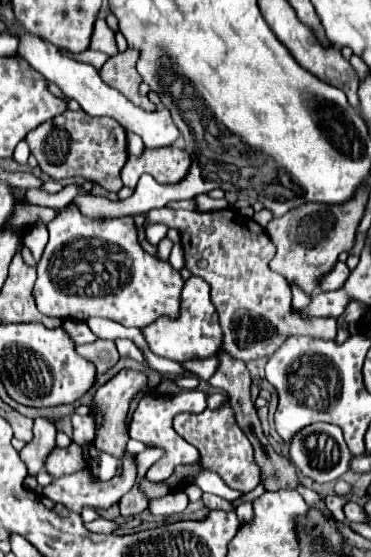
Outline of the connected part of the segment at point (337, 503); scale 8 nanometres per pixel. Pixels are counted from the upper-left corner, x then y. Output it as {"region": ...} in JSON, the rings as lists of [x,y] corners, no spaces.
{"region":[[[331,495],[331,497],[325,497],[325,503],[327,503],[327,507],[331,509],[333,515],[345,517],[343,515],[343,505],[347,503],[347,497],[343,497],[343,495]]]}

